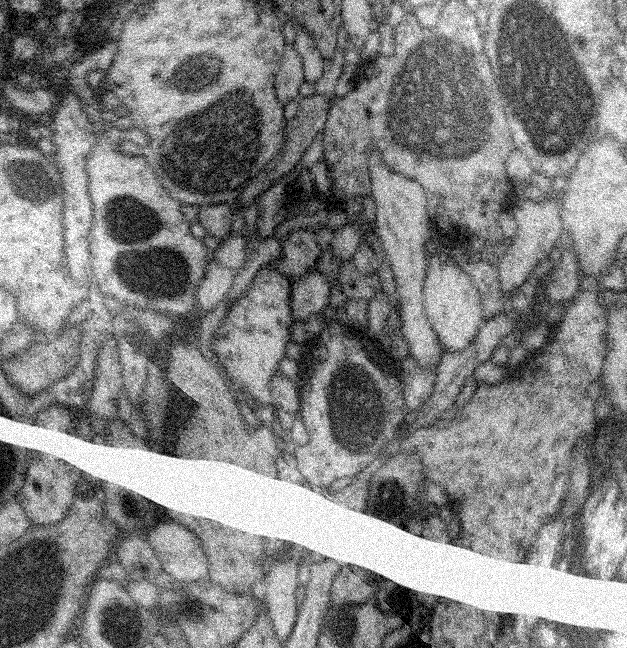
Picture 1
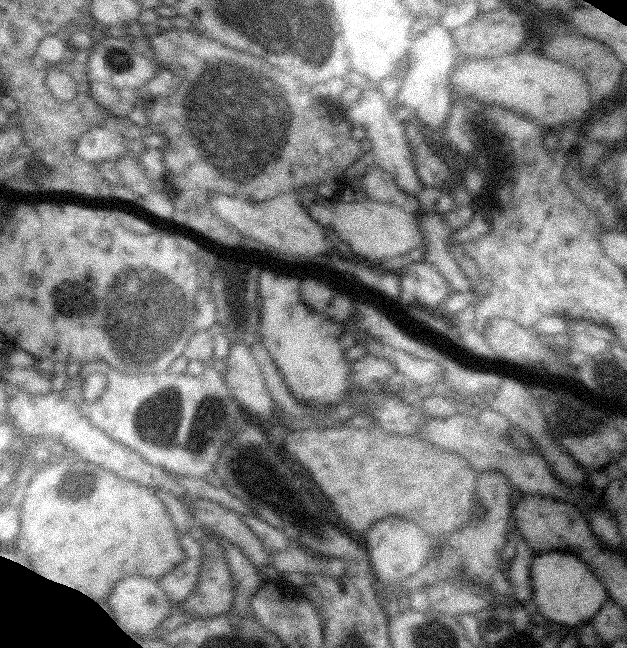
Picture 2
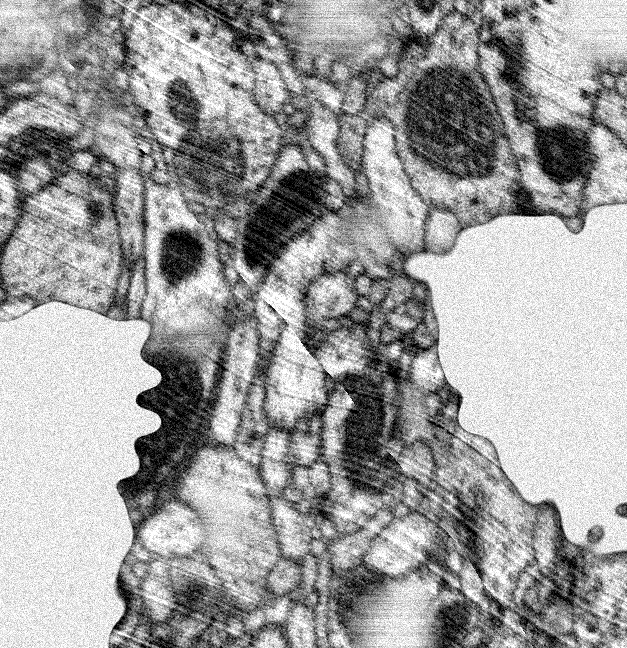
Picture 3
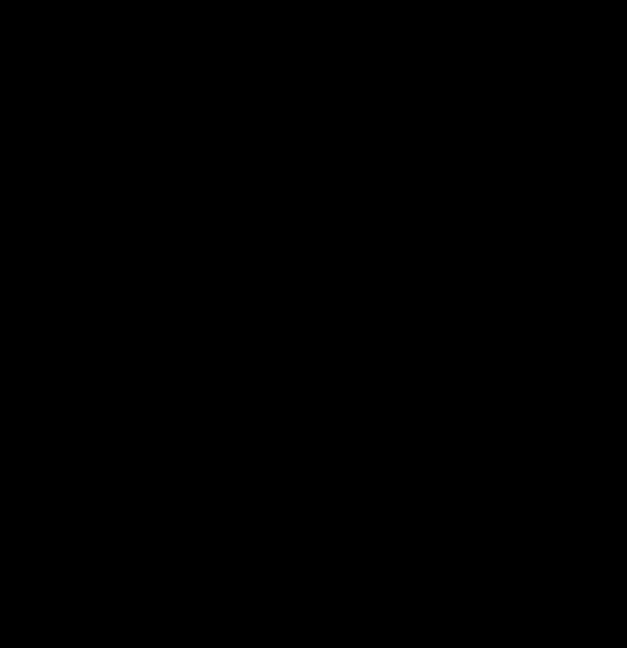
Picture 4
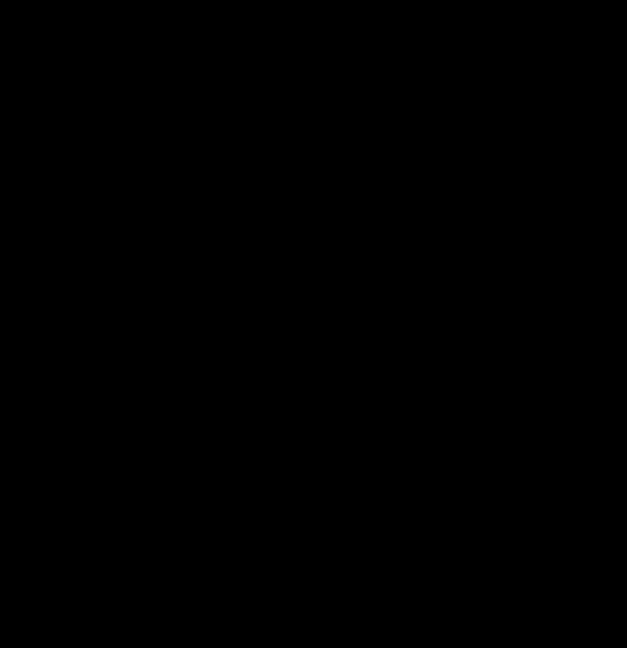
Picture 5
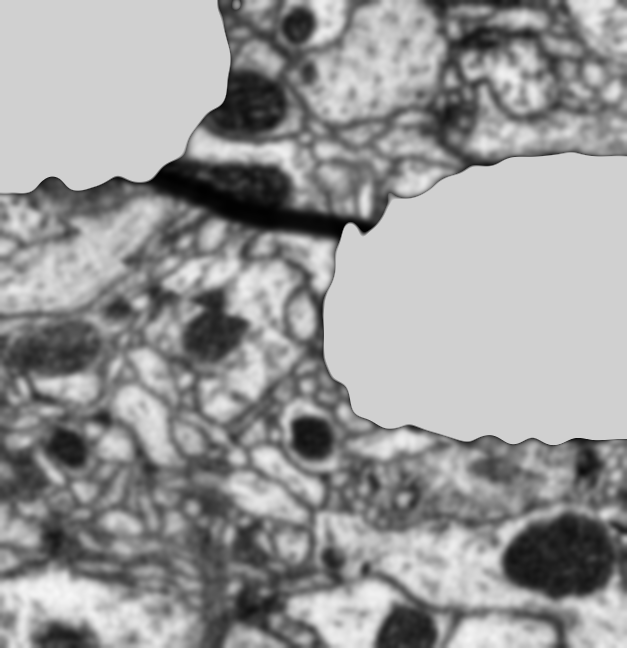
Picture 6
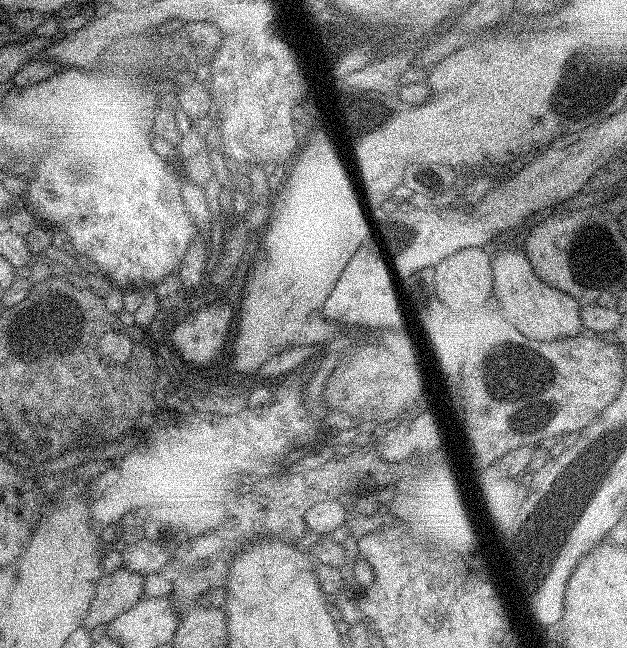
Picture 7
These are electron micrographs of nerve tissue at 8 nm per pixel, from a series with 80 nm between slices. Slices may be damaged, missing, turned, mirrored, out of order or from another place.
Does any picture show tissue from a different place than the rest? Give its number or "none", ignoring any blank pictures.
7

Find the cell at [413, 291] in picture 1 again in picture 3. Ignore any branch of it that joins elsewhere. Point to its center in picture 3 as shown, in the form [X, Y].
[403, 211]

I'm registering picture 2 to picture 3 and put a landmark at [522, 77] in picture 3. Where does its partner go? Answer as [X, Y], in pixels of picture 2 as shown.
[250, 6]

